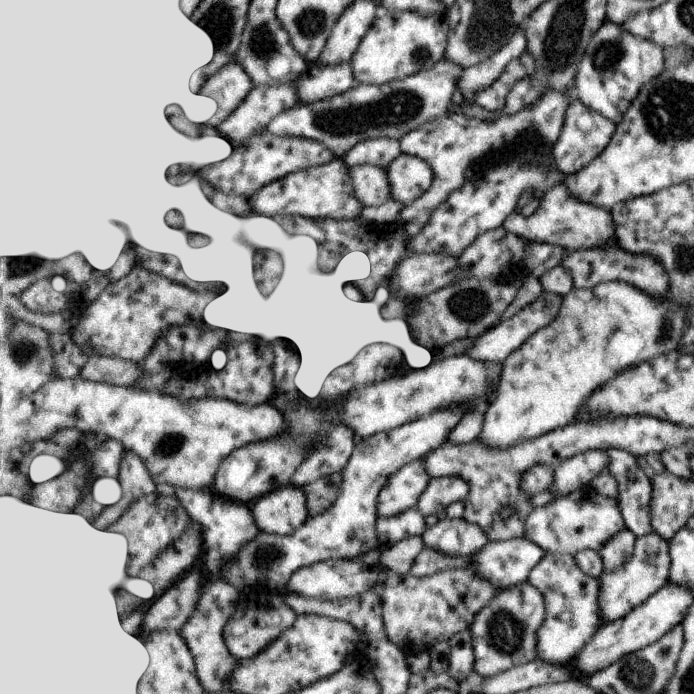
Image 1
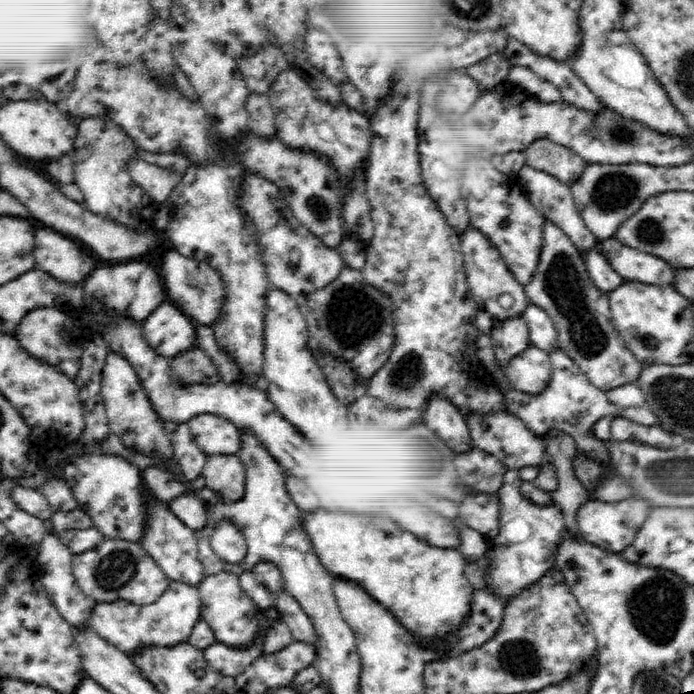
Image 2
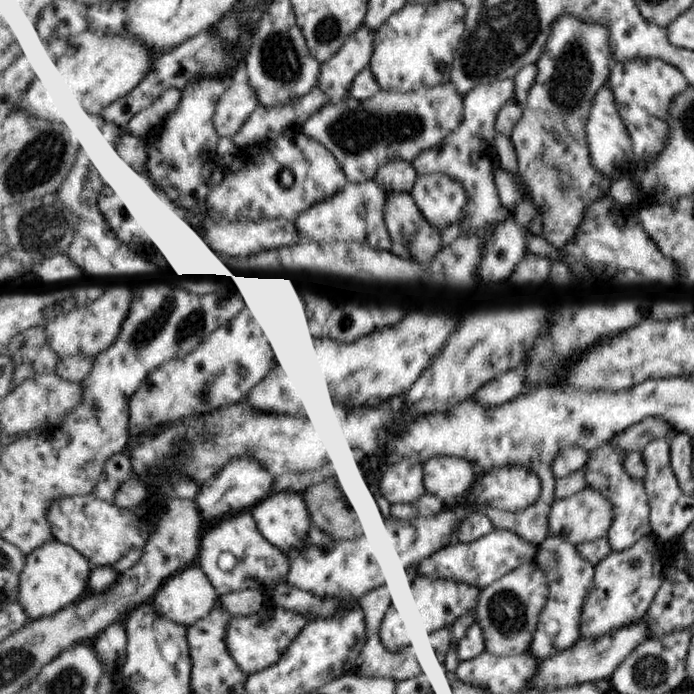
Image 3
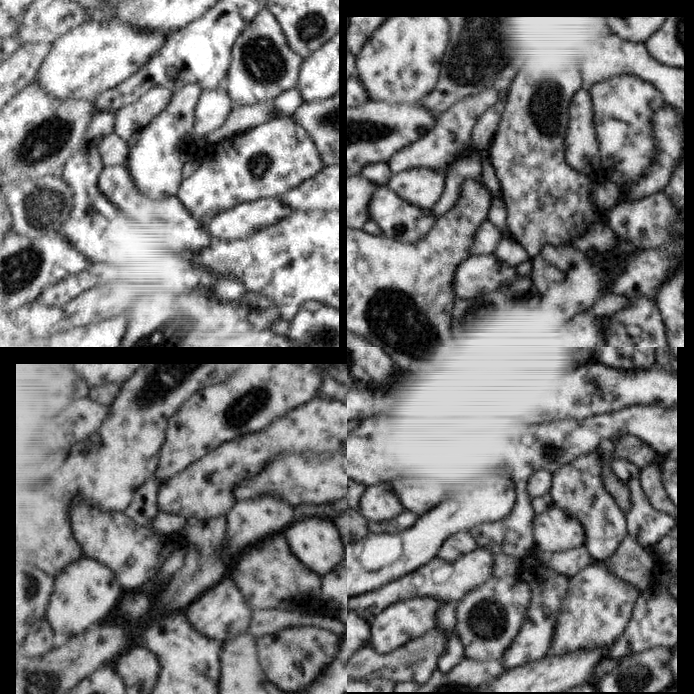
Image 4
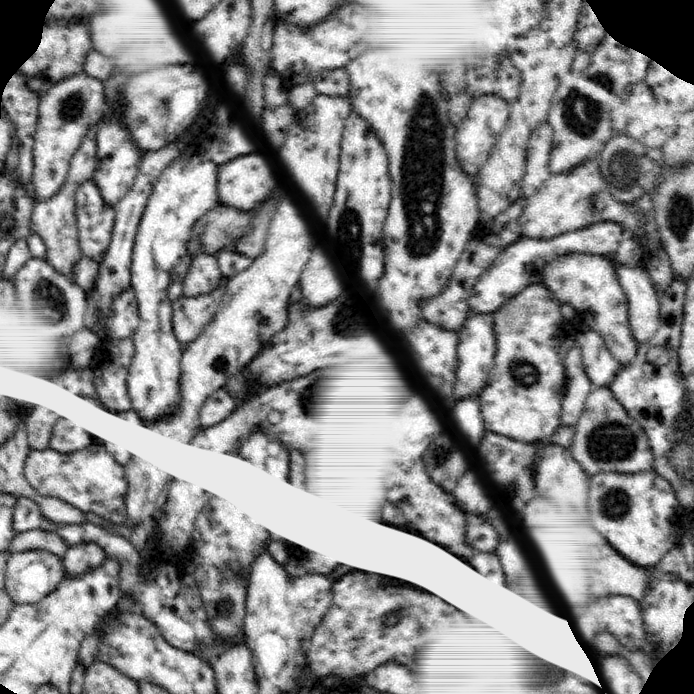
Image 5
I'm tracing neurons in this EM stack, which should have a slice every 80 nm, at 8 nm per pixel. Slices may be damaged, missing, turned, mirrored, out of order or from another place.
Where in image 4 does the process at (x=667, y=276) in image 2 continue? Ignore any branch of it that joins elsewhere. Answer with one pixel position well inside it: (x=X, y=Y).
(x=321, y=76)

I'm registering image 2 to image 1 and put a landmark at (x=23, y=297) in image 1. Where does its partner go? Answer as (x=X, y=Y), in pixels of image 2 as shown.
(x=313, y=21)

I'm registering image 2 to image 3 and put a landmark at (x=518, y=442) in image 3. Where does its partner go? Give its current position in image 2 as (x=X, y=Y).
(x=272, y=531)

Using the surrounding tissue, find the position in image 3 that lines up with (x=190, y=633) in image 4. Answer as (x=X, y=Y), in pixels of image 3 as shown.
(x=162, y=615)

